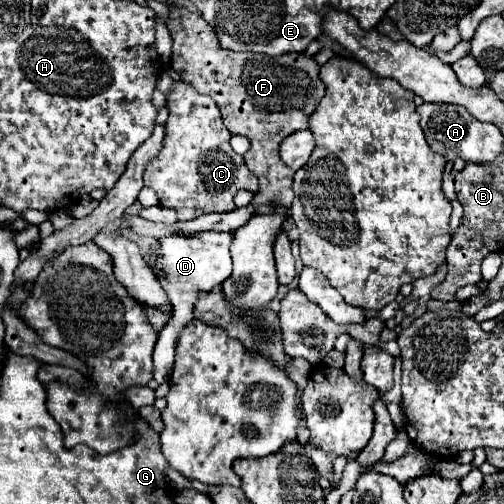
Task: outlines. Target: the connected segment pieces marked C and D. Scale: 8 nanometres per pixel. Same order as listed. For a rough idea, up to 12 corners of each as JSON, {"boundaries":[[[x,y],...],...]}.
{"boundaries":[[[176,82],[144,184],[178,220],[236,208],[258,178],[218,106]],[[230,232],[156,242],[154,270],[174,316],[154,348],[154,380],[168,382],[174,346],[198,292],[232,273]]]}

